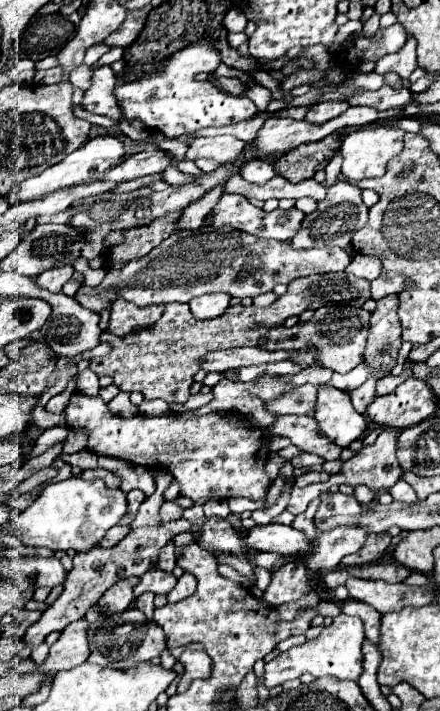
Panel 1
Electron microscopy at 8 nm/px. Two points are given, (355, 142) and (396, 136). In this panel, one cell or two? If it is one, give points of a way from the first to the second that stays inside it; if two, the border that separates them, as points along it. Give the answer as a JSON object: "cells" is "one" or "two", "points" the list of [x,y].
{"cells":"one","points":[[375,137]]}

